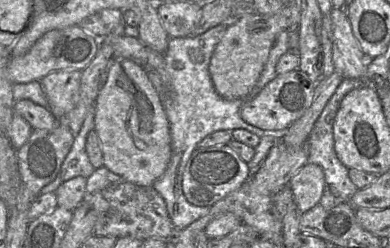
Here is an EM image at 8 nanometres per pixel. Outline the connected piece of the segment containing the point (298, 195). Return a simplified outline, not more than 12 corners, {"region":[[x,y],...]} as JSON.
{"region":[[306,163],[288,185],[304,213],[320,201],[324,172]]}

